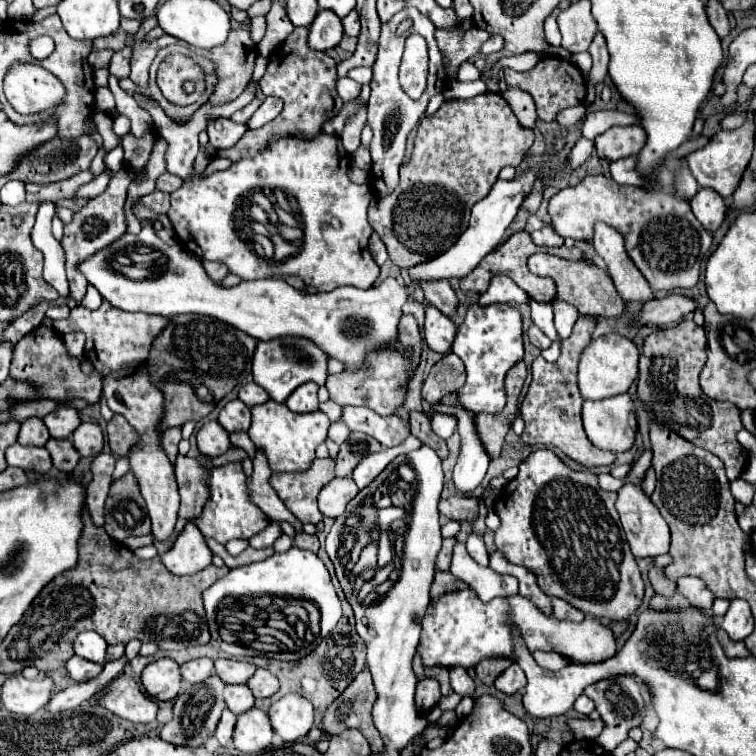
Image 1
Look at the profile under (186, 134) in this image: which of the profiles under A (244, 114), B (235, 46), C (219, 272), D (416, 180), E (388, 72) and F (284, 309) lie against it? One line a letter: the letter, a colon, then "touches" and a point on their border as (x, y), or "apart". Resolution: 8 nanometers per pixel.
A: touches (242, 108)
B: touches (234, 99)
C: touches (219, 262)
D: touches (367, 217)
E: touches (370, 189)
F: touches (348, 285)

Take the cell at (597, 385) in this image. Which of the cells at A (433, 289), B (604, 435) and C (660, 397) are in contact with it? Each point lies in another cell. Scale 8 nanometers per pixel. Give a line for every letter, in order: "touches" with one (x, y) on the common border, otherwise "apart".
A: apart
B: touches (606, 398)
C: touches (638, 362)

